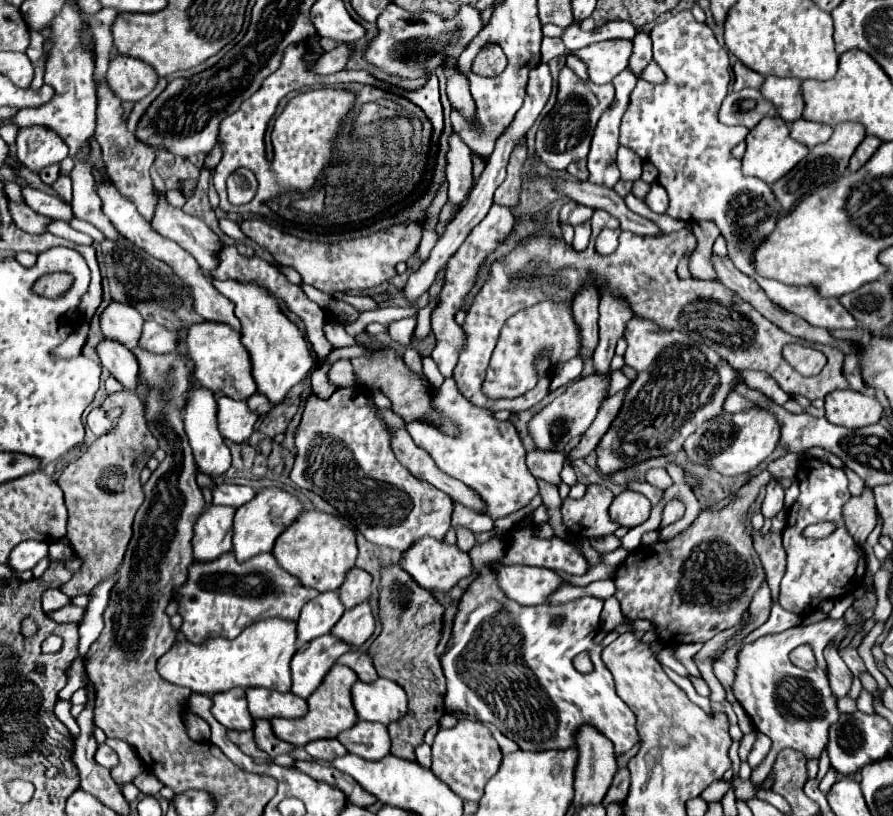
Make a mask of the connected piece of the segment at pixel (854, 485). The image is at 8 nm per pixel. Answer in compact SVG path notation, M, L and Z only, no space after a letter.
M845 468L845 472L847 472L847 476L849 476L849 490L851 490L855 496L859 496L859 492L863 492L863 488L865 488L865 482L863 482L853 470Z

